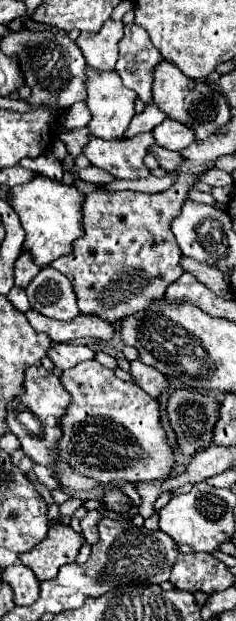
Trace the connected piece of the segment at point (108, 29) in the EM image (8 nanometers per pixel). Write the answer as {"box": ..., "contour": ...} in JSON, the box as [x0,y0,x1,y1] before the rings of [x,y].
{"box":[75,21,123,71],"contour":[[[105,21],[101,31],[97,33],[81,33],[75,41],[83,51],[87,65],[95,71],[111,71],[117,63],[117,43],[123,33],[121,21]]]}

